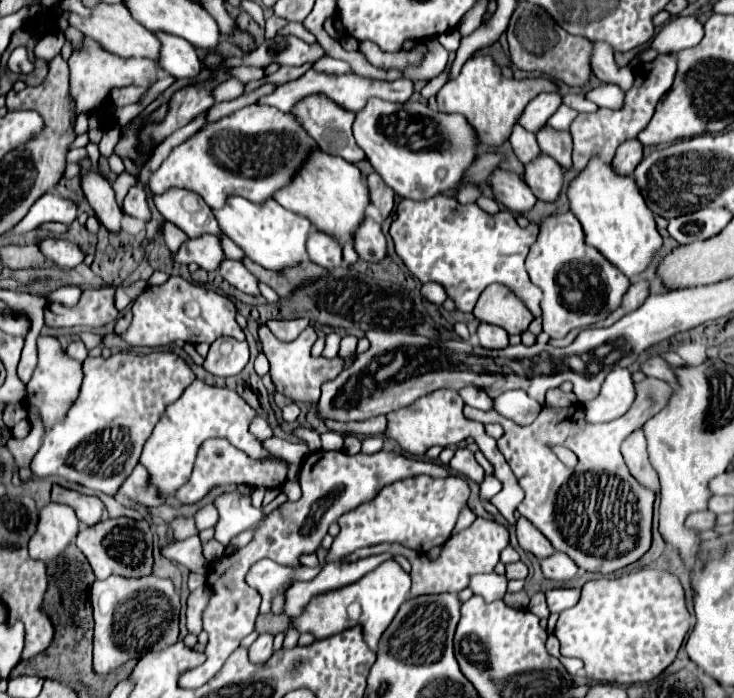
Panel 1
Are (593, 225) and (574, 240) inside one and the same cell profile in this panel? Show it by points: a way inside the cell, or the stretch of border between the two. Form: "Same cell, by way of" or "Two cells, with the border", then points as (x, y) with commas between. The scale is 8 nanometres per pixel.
Two cells, with the border (570, 211), (582, 223), (586, 244), (593, 246), (602, 256), (613, 262), (614, 266), (617, 266), (629, 279), (633, 280)

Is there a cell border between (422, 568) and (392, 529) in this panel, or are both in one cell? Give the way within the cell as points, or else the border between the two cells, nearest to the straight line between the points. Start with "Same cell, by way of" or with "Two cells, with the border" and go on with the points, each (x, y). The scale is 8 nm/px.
Two cells, with the border (343, 561), (343, 557), (346, 557), (348, 554), (351, 554), (356, 550), (383, 543), (402, 544), (402, 546), (426, 554)

